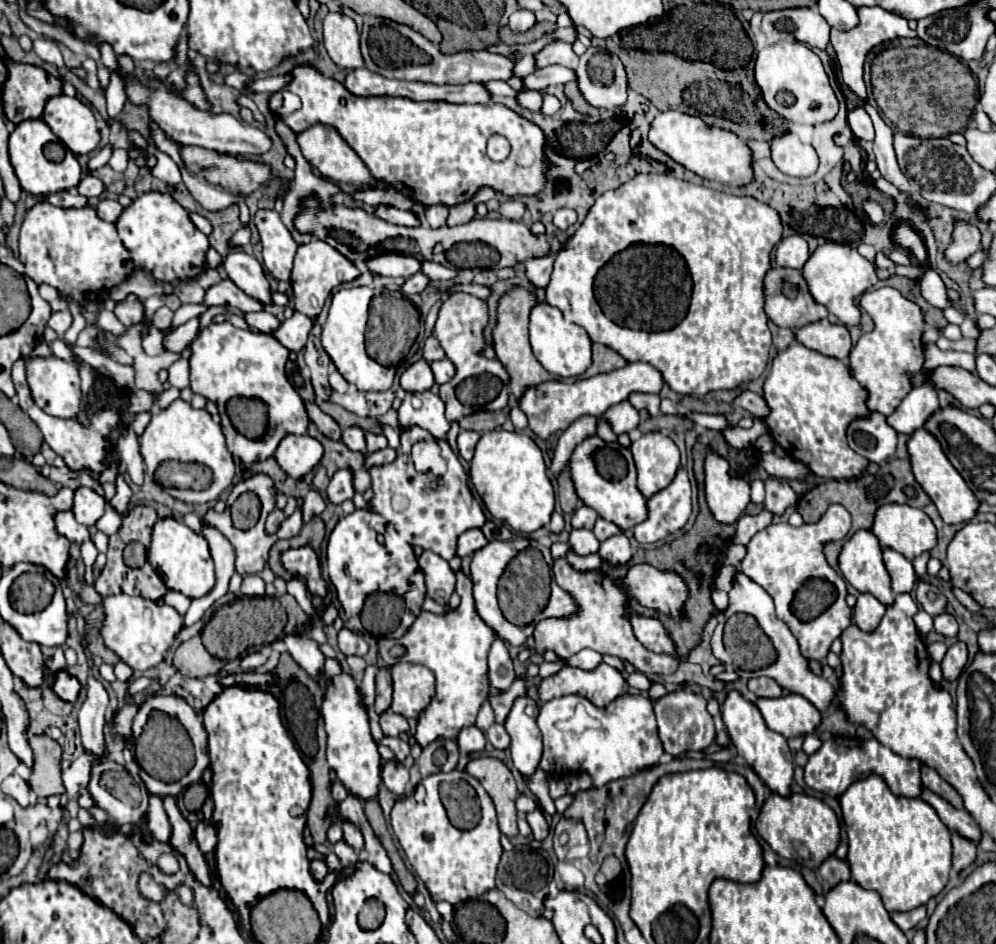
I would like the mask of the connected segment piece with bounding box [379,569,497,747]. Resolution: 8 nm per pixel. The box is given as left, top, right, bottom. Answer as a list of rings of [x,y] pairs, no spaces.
[[[461,569],[455,575],[457,575],[457,593],[461,595],[461,603],[457,609],[447,611],[443,615],[421,611],[421,615],[415,619],[415,623],[407,629],[407,633],[401,639],[397,641],[387,637],[379,639],[379,655],[389,667],[399,661],[389,655],[389,649],[399,643],[407,649],[407,653],[401,657],[403,661],[423,663],[427,669],[433,671],[437,679],[437,695],[431,699],[429,707],[421,713],[415,733],[415,739],[421,747],[429,745],[433,739],[439,737],[455,739],[463,727],[475,725],[477,711],[489,695],[487,653],[497,635],[483,623],[483,619],[475,611],[471,579]]]

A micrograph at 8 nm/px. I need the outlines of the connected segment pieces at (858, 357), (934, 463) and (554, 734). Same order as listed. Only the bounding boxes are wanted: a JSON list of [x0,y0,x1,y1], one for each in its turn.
[[849,287,923,415],[907,429,979,525],[537,693,665,787]]

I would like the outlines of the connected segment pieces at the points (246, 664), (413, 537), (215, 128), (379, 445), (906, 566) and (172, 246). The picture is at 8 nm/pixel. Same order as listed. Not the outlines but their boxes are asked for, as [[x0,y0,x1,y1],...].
[[240,653,266,670],[369,425,485,559],[125,77,271,155],[365,433,387,453],[883,549,917,593],[115,191,207,283]]

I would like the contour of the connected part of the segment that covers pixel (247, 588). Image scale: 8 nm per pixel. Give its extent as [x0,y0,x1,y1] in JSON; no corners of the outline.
[241,575,265,597]

